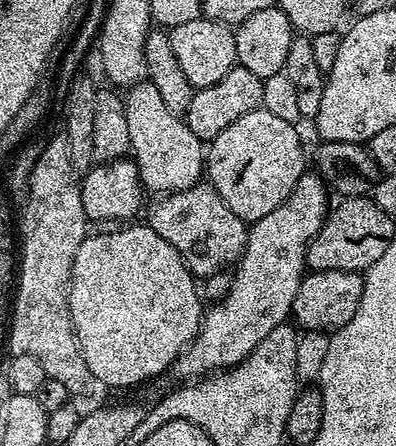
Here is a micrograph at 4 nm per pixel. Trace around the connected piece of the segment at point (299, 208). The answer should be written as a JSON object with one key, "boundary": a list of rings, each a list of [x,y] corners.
{"boundary":[[[303,172],[288,198],[249,226],[245,249],[232,273],[229,293],[203,314],[198,335],[174,363],[172,375],[182,379],[178,381],[197,381],[208,374],[234,367],[268,337],[272,329],[289,320],[296,293],[306,274],[307,246],[322,228],[330,209],[328,194],[320,175]]]}

